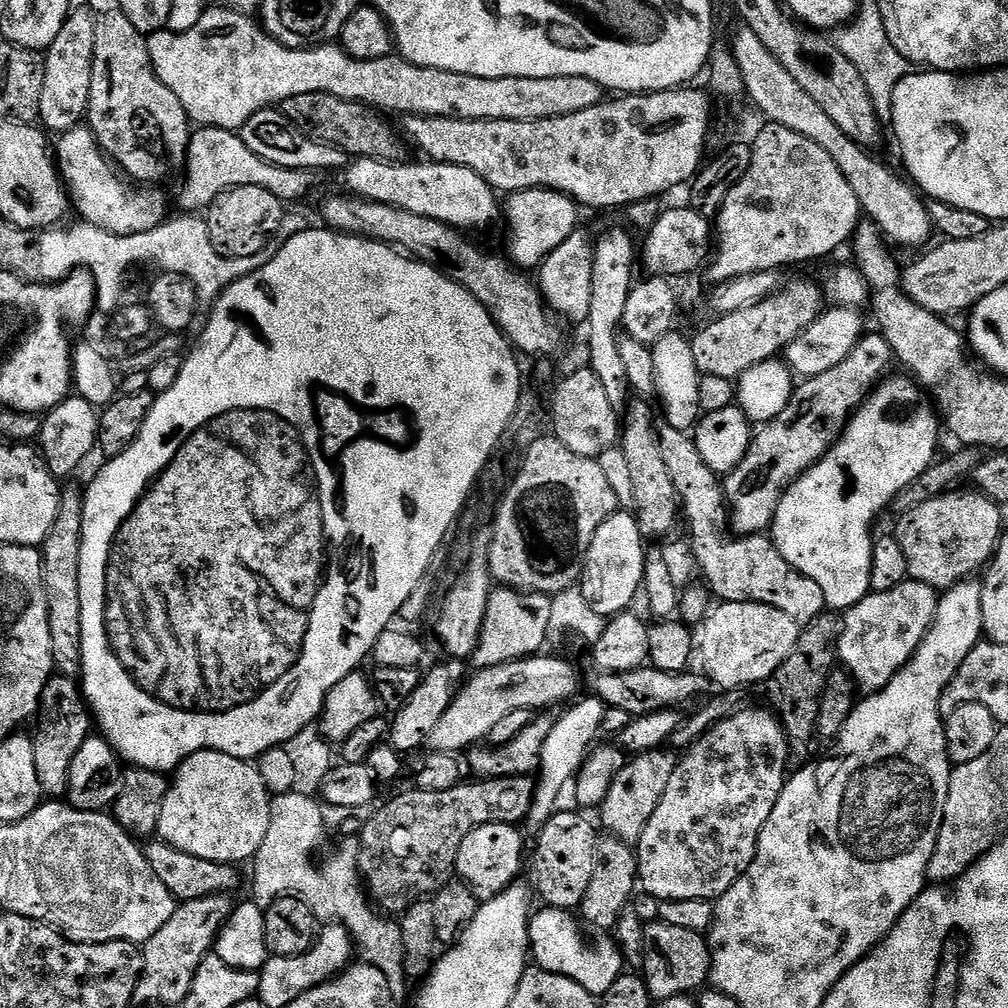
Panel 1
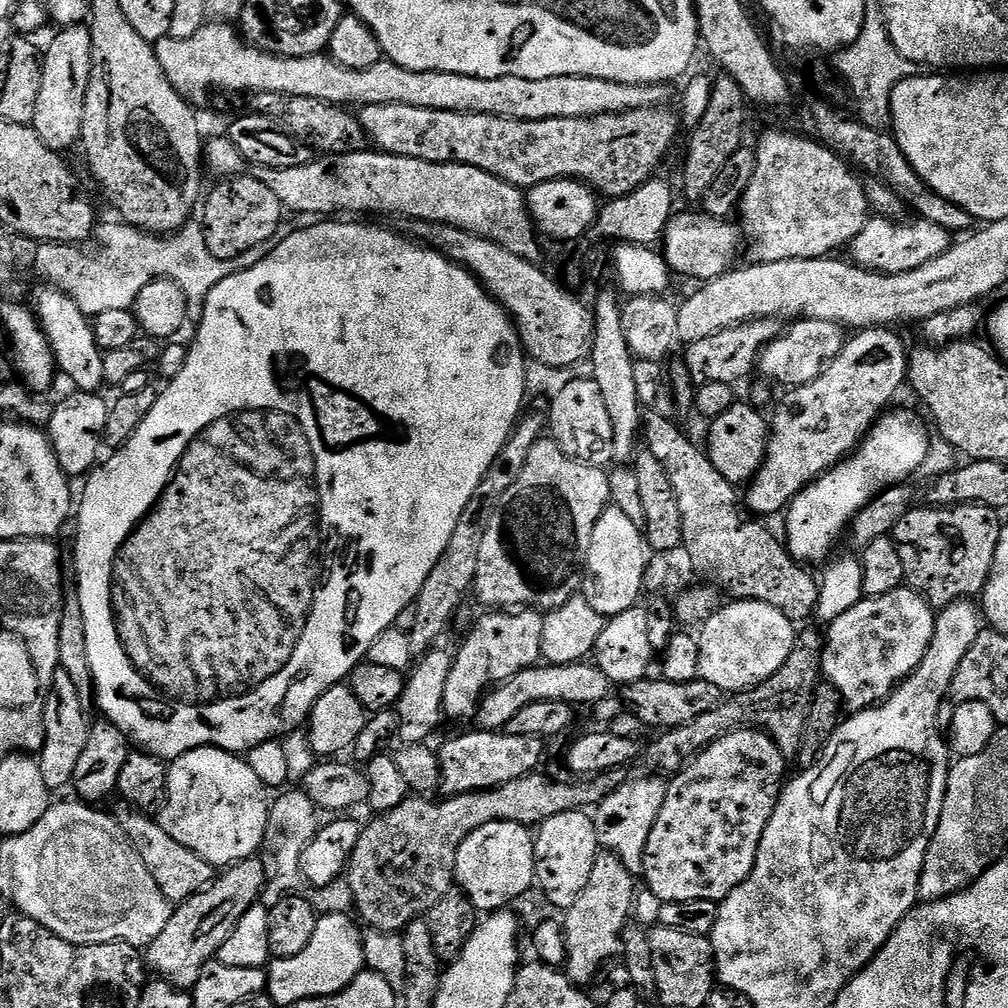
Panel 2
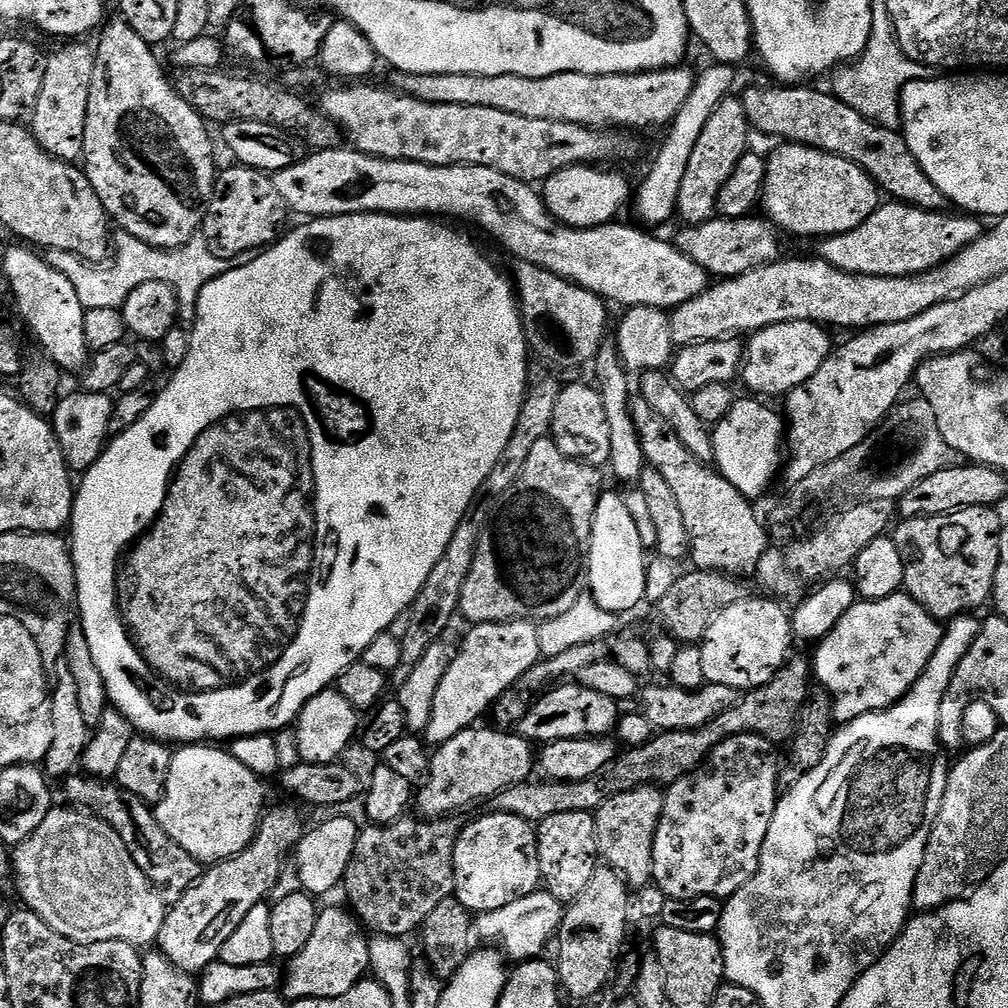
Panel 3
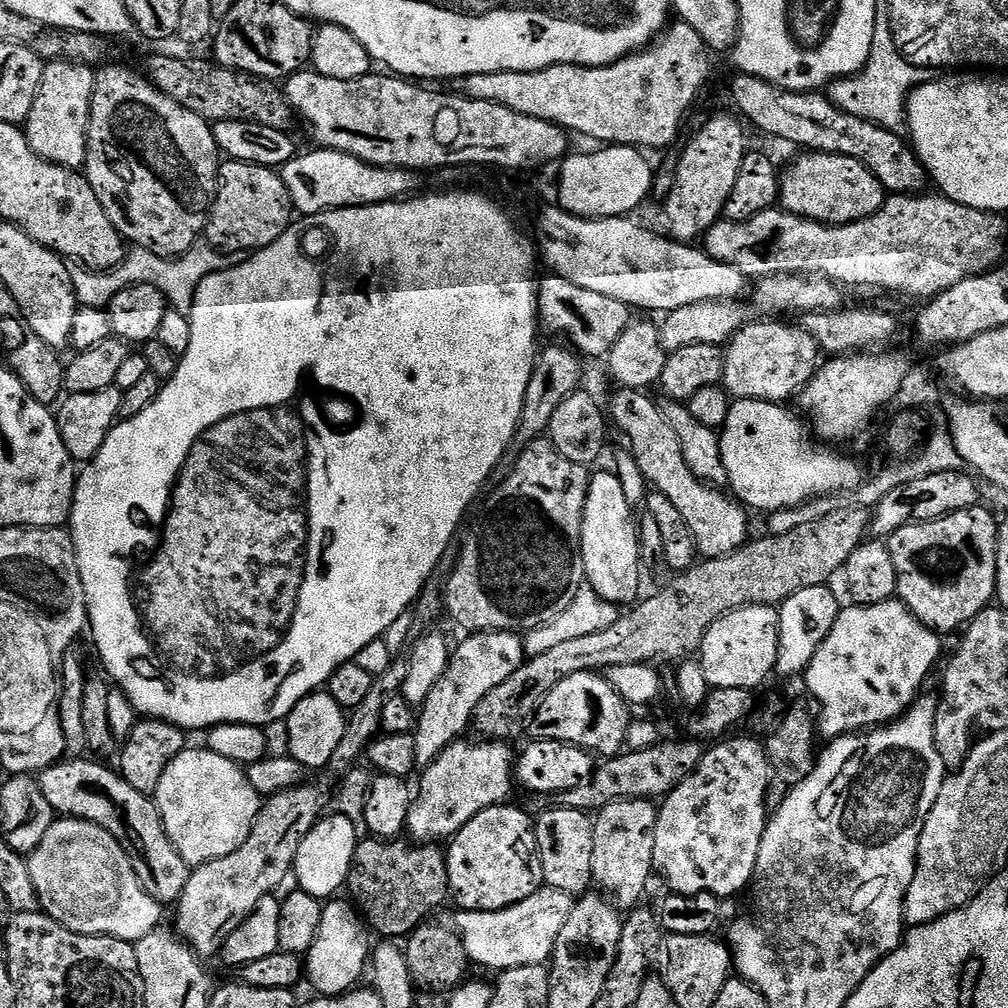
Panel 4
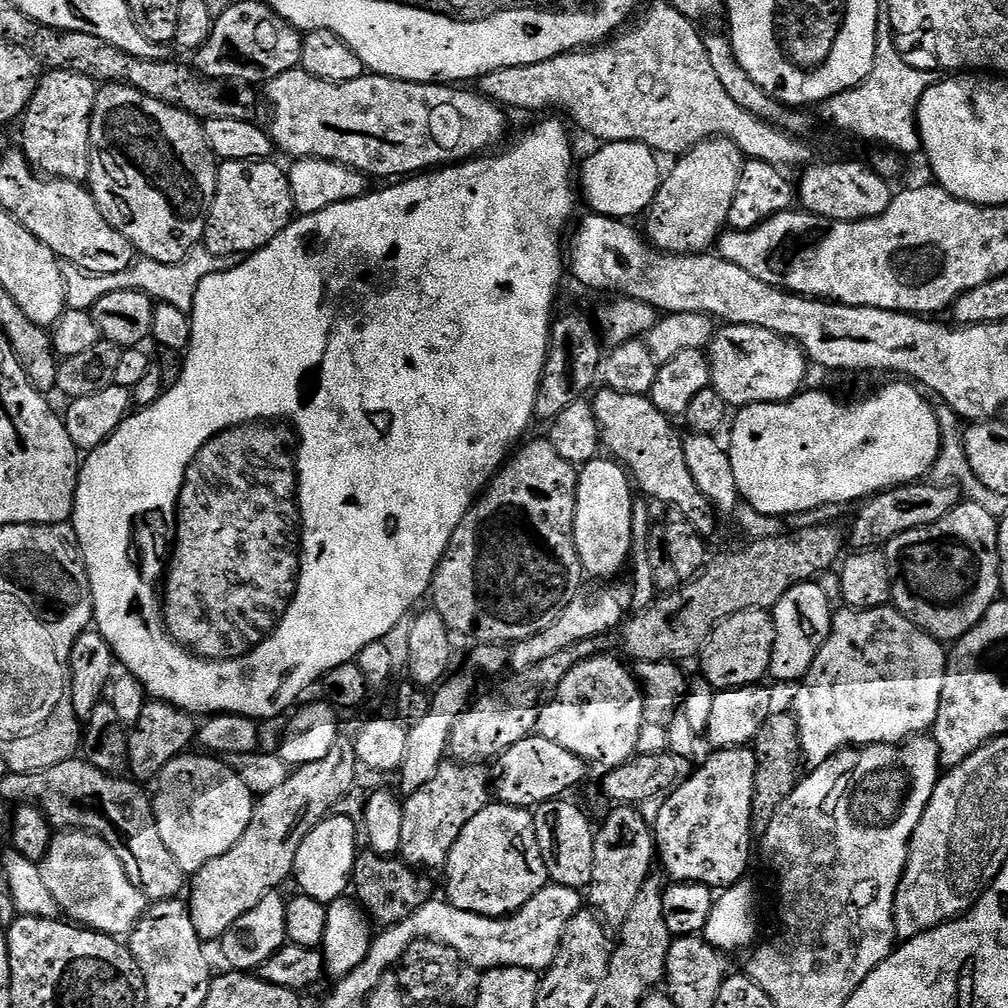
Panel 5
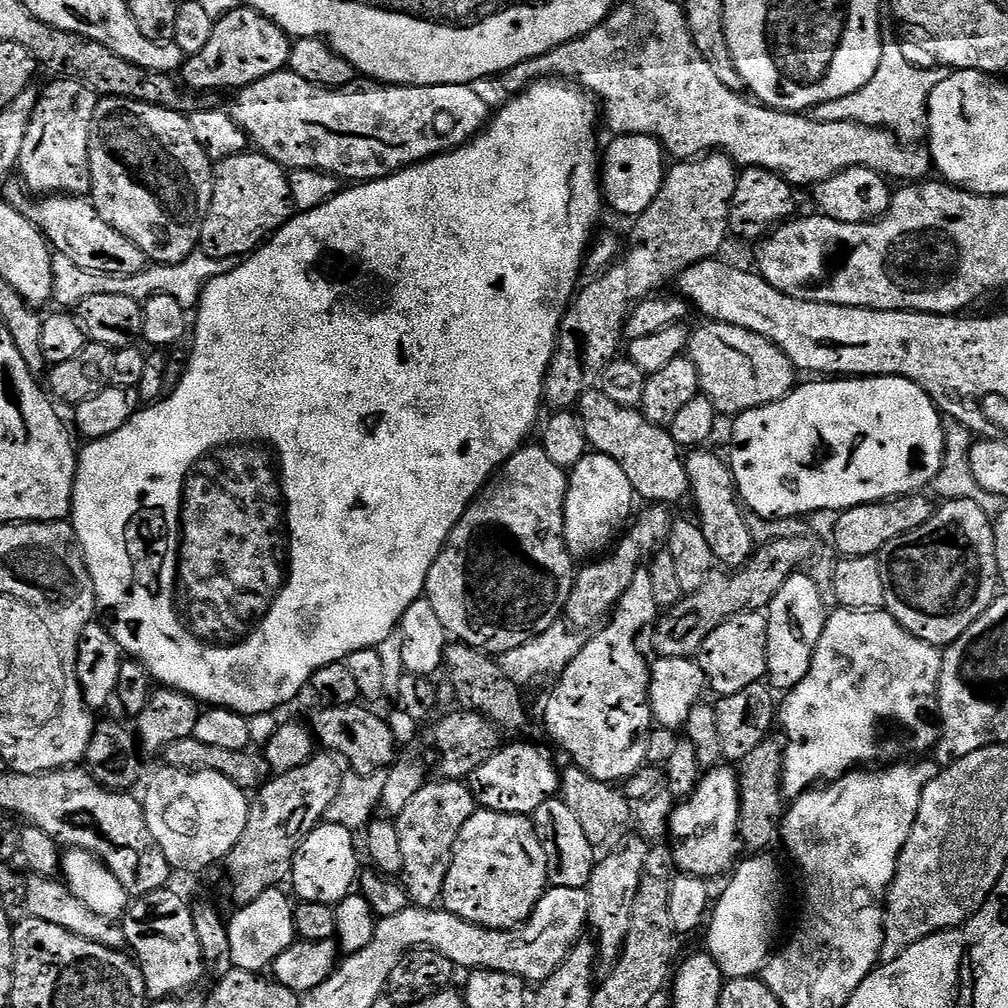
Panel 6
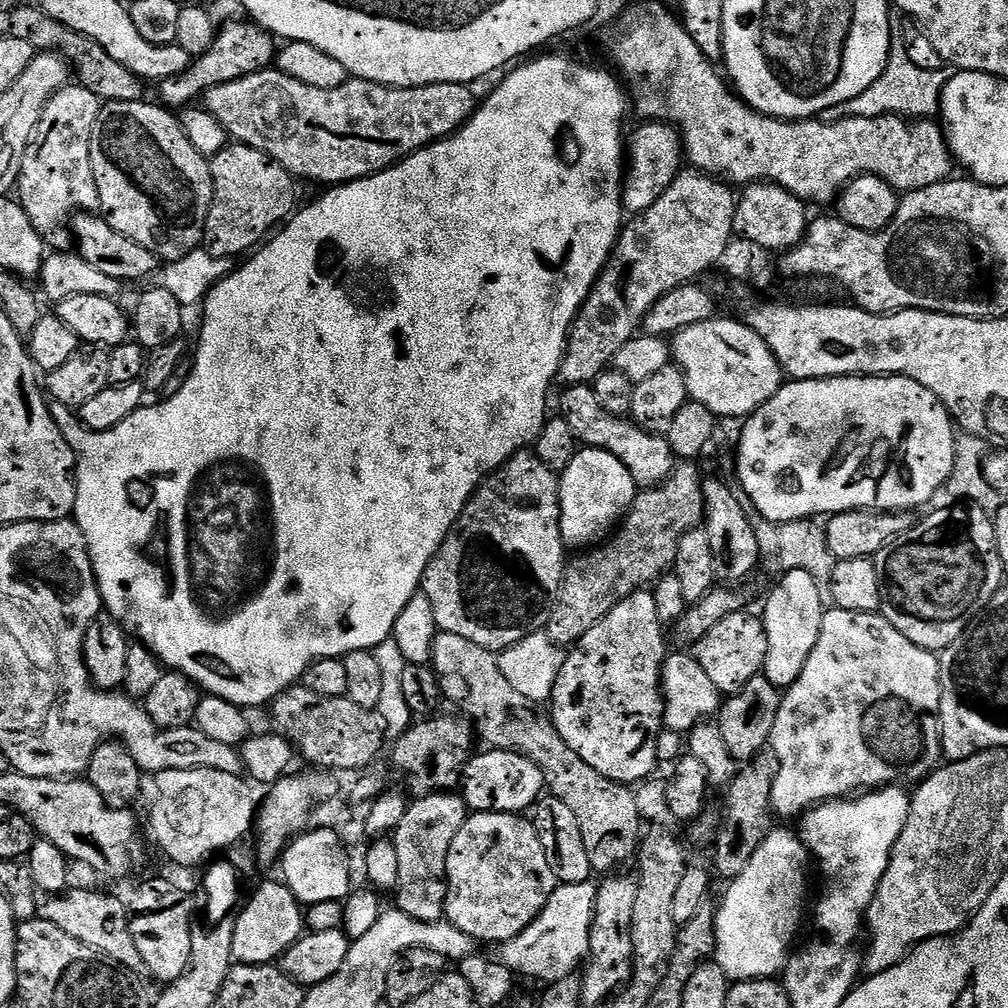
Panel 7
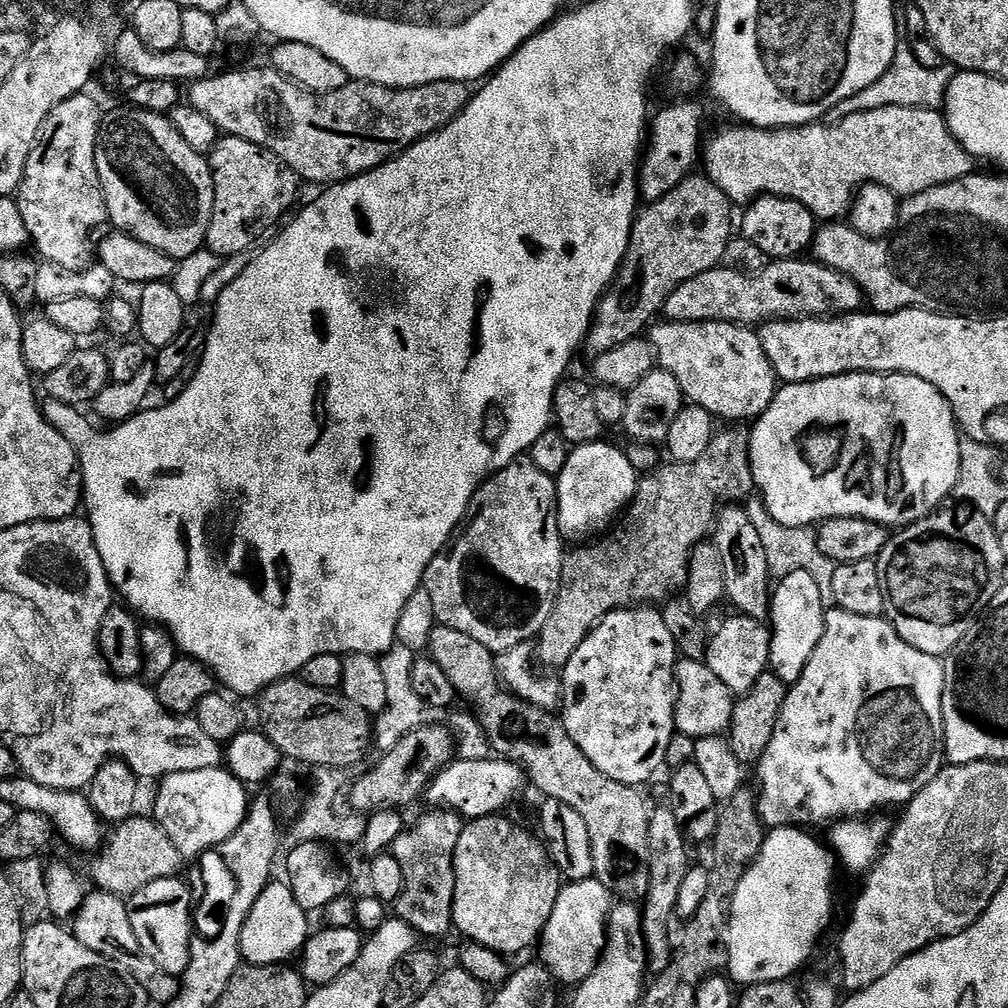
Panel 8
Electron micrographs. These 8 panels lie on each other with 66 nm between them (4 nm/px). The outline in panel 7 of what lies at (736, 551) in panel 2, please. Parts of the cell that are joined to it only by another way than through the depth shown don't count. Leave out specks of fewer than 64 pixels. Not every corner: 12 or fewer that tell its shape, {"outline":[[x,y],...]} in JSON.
{"outline":[[592,384],[563,389],[559,415],[581,445],[606,450],[637,489],[678,467],[667,439],[596,401]]}

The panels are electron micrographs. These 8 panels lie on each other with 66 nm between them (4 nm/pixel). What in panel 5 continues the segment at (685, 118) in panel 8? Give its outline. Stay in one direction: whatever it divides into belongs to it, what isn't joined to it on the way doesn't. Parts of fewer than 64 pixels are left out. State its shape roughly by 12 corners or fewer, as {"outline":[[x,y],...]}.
{"outline":[[604,142],[578,168],[598,216],[647,213],[660,189],[650,146]]}

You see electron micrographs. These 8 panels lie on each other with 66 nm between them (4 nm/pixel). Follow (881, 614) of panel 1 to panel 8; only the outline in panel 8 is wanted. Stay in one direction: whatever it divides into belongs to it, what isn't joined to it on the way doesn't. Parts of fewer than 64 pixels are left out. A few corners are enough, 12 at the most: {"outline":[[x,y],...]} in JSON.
{"outline":[[824,613],[755,765],[765,829],[907,805],[941,657]]}

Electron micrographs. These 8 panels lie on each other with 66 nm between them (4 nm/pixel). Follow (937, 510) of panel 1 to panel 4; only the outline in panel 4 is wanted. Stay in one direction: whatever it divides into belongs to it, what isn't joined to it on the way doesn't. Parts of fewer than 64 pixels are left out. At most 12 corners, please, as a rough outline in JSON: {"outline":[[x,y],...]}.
{"outline":[[977,506],[887,537],[933,632],[993,603],[1000,524]]}

